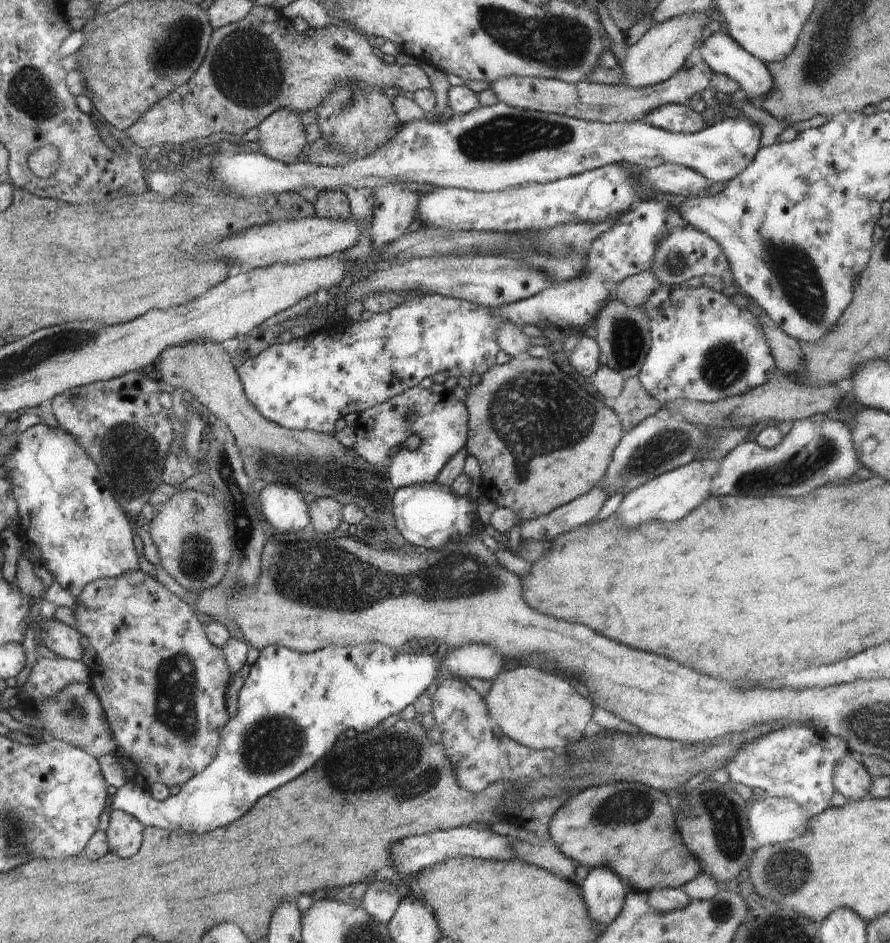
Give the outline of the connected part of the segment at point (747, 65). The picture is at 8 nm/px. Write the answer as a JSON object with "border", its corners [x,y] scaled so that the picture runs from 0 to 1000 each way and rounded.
{"border":[[[809,33],[800,36],[787,48],[783,54],[793,68],[796,68],[802,77],[813,78],[818,81],[831,91],[830,95],[837,98],[836,104],[840,104],[840,109],[846,112],[854,113],[865,100],[870,99],[870,87],[867,81],[861,72],[861,67],[856,67],[852,62],[844,59],[834,51],[829,49],[827,42],[822,42],[815,33]]]}

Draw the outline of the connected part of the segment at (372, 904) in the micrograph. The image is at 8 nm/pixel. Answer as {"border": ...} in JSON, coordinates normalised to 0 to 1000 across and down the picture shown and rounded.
{"border":[[[438,931],[420,932],[409,944],[404,959],[416,971],[424,973],[429,980],[436,980],[457,946],[456,941],[448,941]]]}

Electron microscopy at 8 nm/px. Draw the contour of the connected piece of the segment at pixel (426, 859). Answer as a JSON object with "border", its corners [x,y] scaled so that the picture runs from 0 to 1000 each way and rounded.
{"border":[[[527,876],[512,877],[503,880],[492,880],[483,884],[460,887],[456,891],[443,895],[439,899],[442,918],[446,925],[457,928],[467,928],[476,922],[491,916],[519,909],[537,909],[540,911],[575,911],[575,889],[562,885],[548,878],[534,880]]]}

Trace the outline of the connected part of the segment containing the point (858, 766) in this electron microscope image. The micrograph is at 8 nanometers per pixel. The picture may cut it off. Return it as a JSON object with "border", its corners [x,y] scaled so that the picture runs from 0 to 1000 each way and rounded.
{"border":[[[957,797],[937,813],[936,832],[939,839],[960,849],[976,844],[979,823]]]}

